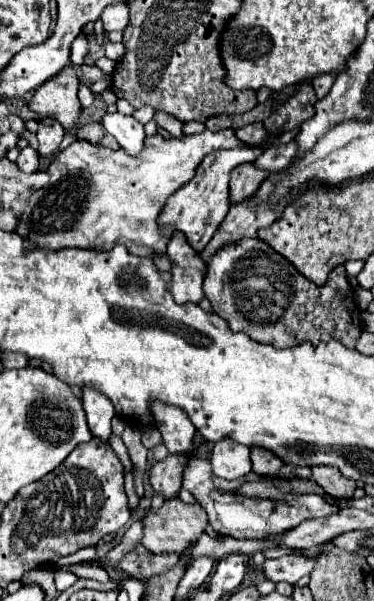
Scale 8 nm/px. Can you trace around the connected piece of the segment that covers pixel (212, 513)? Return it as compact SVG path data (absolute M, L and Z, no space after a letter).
M189 459L189 463L183 469L183 487L193 493L197 503L207 511L209 515L209 525L221 533L221 535L231 535L239 539L263 539L271 533L281 533L287 529L297 527L305 519L315 519L315 517L329 517L339 511L337 505L329 503L321 495L305 495L305 497L287 497L285 501L269 501L269 499L249 499L249 497L237 497L231 491L219 491L215 489L211 481L211 463L205 459Z

